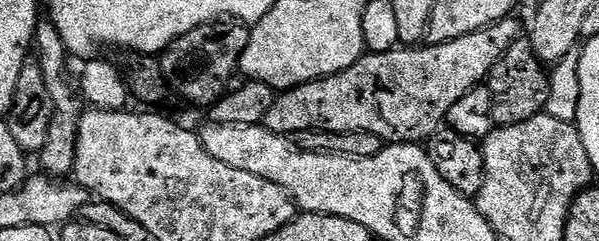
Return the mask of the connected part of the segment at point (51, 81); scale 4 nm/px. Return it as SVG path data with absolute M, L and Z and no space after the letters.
M43 18L35 25L33 48L39 51L37 63L41 74L45 78L45 86L53 104L53 120L49 126L49 140L47 145L37 154L37 160L44 173L52 178L67 178L74 173L77 158L77 126L81 115L80 101L77 99L76 89L67 81L67 60L69 53L65 42L61 42L61 34L57 34L50 20Z

